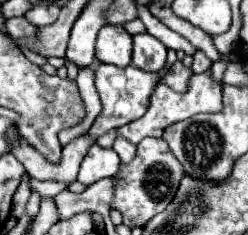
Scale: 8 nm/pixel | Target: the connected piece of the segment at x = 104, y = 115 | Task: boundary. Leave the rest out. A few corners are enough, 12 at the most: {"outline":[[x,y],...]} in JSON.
{"outline":[[168,49],[161,73],[98,63],[102,111],[88,135],[142,117],[154,87],[177,60]]}

